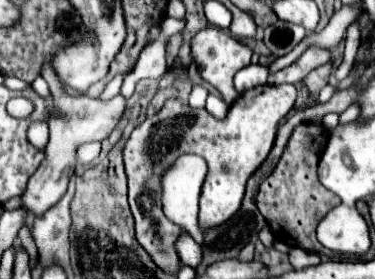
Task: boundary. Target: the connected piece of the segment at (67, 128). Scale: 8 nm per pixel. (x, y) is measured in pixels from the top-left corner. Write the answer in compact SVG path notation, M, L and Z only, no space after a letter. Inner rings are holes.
M50 65L42 67L42 77L48 81L50 93L52 93L56 105L68 115L68 121L48 119L48 123L50 123L50 141L46 145L46 159L36 169L36 173L30 177L30 181L26 185L26 191L20 197L22 199L20 209L28 211L28 219L26 219L24 225L30 231L34 227L34 219L44 215L66 193L68 181L70 181L70 177L74 173L74 167L76 167L76 147L84 141L102 141L102 139L106 139L110 135L110 131L116 127L116 123L120 121L120 115L122 115L124 105L126 105L126 101L120 95L116 95L108 103L102 103L102 101L90 99L90 97L70 97L70 95L66 95L60 87L60 81L58 81L54 69Z

